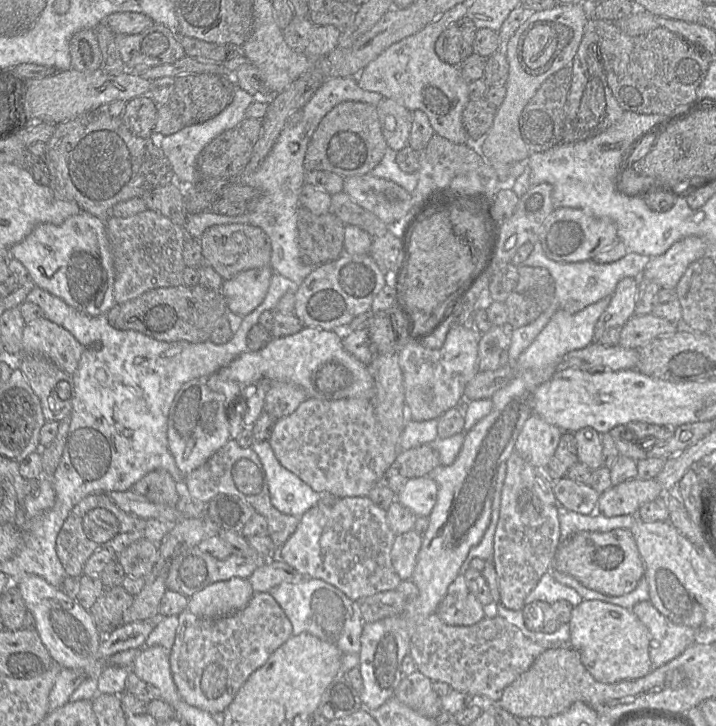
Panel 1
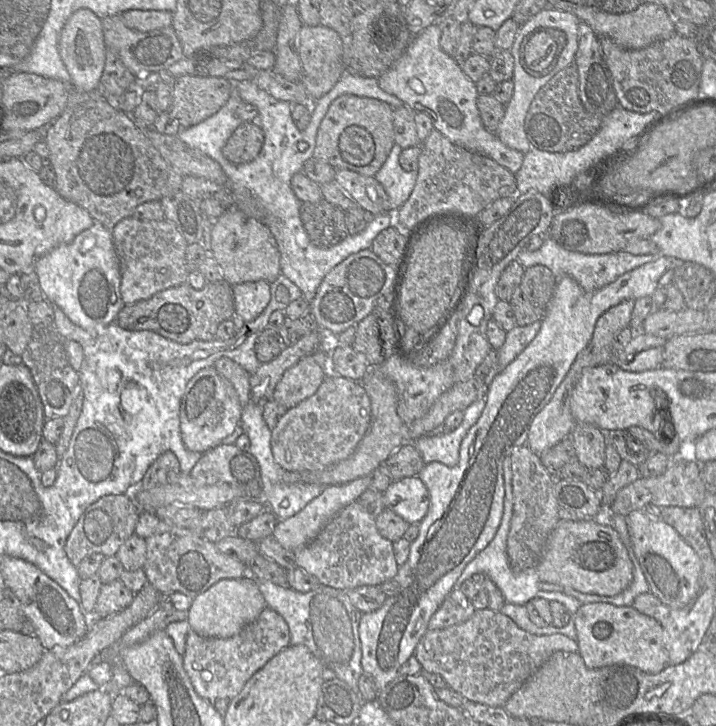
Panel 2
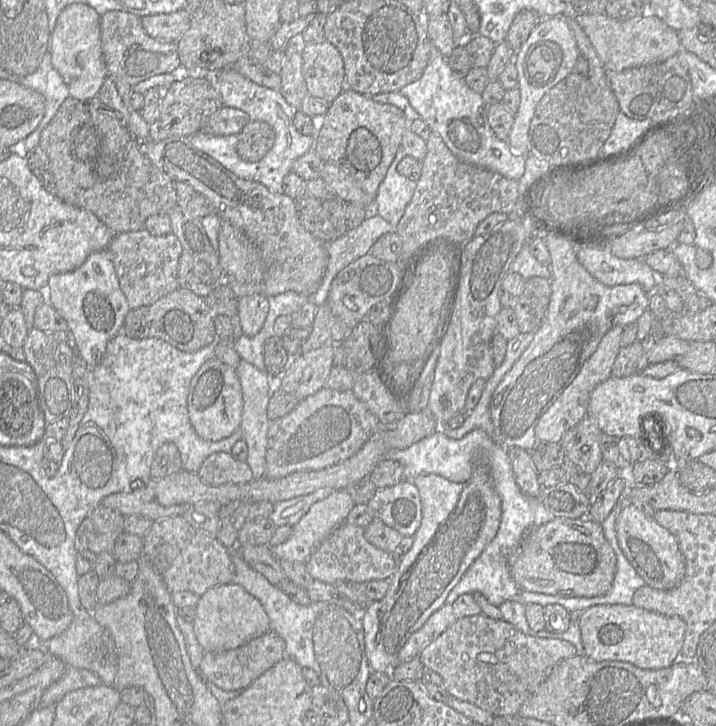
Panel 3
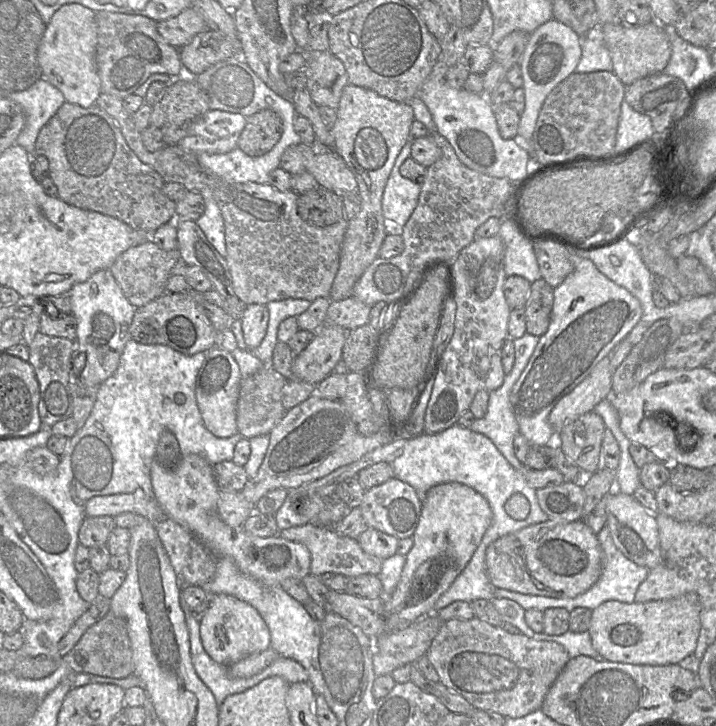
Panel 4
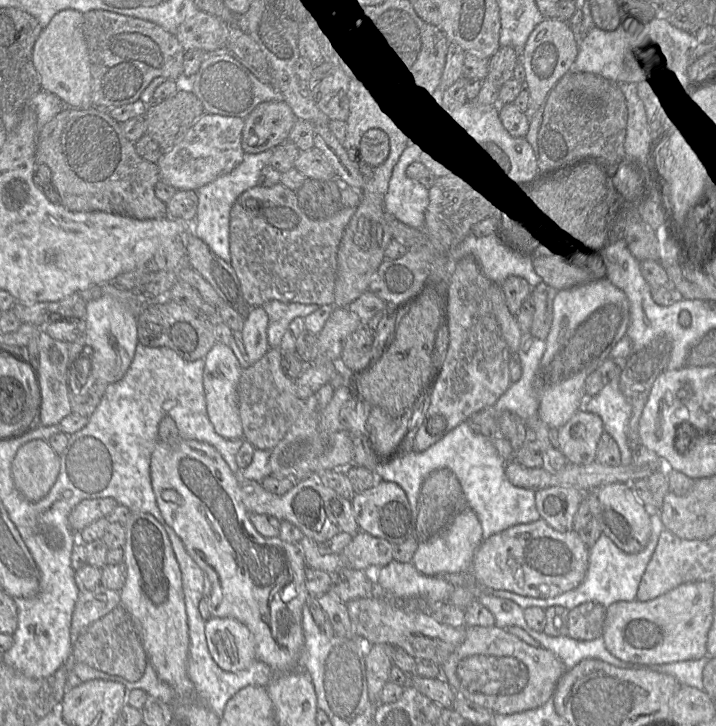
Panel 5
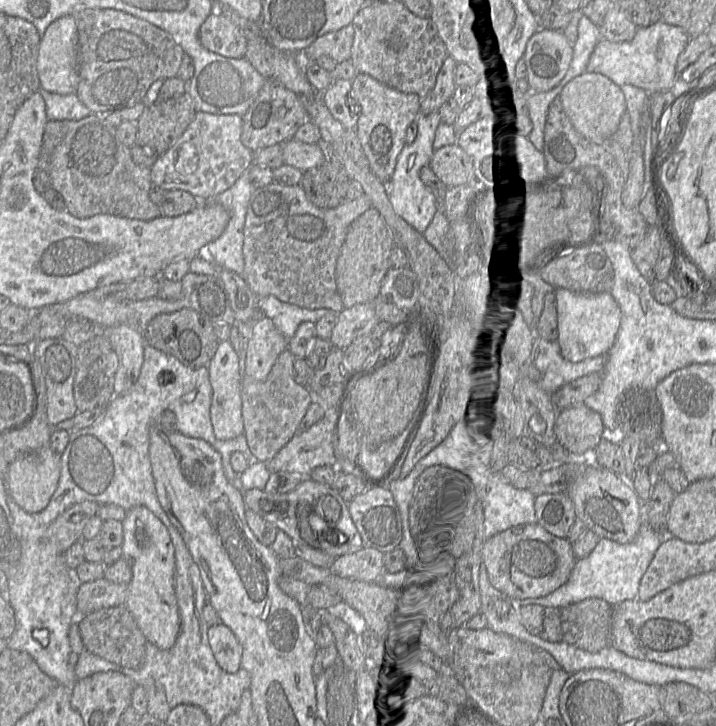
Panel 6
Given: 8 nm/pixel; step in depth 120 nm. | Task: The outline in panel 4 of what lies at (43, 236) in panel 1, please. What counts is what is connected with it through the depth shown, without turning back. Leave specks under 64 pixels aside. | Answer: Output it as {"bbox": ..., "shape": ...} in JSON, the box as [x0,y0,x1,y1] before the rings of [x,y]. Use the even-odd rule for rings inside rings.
{"bbox":[67,269,136,388],"shape":[[[109,269],[97,271],[86,282],[72,287],[67,295],[71,302],[71,314],[77,321],[76,342],[79,350],[86,354],[86,366],[80,379],[87,388],[99,387],[116,372],[125,345],[132,339],[129,326],[136,308],[129,303]]]}

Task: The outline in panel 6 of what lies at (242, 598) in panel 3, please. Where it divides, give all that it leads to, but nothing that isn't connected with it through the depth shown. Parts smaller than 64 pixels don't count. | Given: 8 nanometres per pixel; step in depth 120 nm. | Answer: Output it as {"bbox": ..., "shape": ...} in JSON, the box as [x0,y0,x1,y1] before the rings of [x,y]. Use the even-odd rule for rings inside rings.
{"bbox":[208,622,241,673],"shape":[[[222,622],[208,628],[208,640],[218,665],[229,673],[241,667],[241,646],[232,632]]]}

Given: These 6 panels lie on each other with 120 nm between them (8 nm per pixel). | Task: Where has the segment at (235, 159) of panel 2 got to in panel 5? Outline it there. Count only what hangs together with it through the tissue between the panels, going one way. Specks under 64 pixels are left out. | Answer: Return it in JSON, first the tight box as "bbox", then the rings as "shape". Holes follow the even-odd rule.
{"bbox":[241,99,297,154],"shape":[[[283,99],[258,104],[244,119],[241,136],[244,153],[257,154],[284,143],[297,120]]]}

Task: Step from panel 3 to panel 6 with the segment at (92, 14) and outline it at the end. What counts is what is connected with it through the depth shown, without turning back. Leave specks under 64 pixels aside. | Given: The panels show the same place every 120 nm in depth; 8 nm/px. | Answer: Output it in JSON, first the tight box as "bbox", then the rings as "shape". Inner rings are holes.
{"bbox":[37,15,79,95],"shape":[[[72,15],[62,16],[47,27],[40,39],[37,56],[37,71],[43,89],[61,95],[76,93],[79,82],[77,44],[77,25]]]}

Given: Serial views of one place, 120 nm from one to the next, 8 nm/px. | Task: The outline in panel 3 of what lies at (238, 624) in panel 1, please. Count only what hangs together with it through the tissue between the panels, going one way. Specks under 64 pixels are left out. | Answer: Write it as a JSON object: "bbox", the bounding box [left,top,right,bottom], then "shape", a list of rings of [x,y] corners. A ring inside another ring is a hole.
{"bbox":[198,630,285,691],"shape":[[[270,630],[236,649],[220,652],[204,652],[198,673],[207,683],[212,683],[222,690],[243,691],[285,656],[284,640]]]}

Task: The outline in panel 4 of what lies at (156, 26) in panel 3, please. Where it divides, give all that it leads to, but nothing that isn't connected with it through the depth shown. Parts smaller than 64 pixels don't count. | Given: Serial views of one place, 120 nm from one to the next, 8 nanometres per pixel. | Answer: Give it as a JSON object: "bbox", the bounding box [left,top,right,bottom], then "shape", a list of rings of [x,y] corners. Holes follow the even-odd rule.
{"bbox":[157,7,208,49],"shape":[[[191,7],[176,17],[157,22],[158,33],[177,49],[181,49],[206,29],[208,28],[203,18]]]}

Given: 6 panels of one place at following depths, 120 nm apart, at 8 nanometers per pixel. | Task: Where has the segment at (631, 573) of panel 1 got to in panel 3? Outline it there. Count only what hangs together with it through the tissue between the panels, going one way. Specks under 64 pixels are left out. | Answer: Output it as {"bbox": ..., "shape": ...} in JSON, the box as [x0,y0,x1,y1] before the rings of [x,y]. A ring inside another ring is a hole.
{"bbox":[508,517,616,598],"shape":[[[588,517],[553,520],[530,530],[518,548],[508,557],[509,571],[522,591],[537,592],[563,598],[596,597],[608,593],[616,572],[616,555],[606,540],[601,523]]]}

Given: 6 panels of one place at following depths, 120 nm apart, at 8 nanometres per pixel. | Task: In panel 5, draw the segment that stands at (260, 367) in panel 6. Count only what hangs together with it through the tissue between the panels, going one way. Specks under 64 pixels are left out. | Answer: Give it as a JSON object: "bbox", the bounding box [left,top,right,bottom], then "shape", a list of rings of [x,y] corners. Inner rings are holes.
{"bbox":[242,306,270,365],"shape":[[[262,306],[255,307],[244,322],[242,338],[247,361],[253,365],[270,349],[267,340],[268,315]]]}

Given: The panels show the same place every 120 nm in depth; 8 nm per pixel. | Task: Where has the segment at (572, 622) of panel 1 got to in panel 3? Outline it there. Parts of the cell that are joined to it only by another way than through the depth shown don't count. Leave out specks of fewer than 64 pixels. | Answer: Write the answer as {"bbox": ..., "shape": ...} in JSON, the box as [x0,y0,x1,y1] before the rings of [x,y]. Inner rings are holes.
{"bbox":[579,605,686,669],"shape":[[[597,605],[586,609],[579,621],[584,652],[590,659],[623,661],[643,669],[670,667],[680,653],[686,623],[678,616],[665,616],[634,605]]]}

